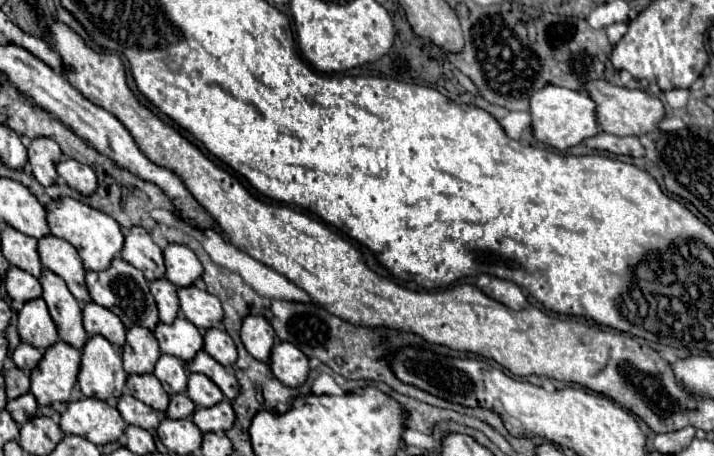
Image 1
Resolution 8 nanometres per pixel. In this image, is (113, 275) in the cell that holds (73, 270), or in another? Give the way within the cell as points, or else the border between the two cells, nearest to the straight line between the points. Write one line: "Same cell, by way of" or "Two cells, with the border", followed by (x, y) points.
Two cells, with the border (86, 270), (85, 283), (87, 289), (89, 290), (89, 295), (91, 296), (92, 300)

